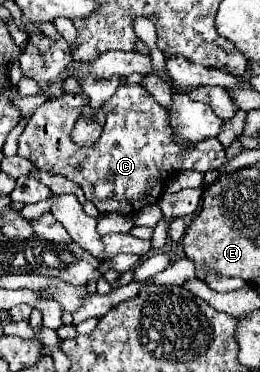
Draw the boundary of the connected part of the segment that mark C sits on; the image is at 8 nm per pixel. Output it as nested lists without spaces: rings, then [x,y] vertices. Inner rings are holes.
[[[127,84],[117,88],[117,92],[111,96],[109,102],[105,102],[103,108],[107,110],[107,122],[103,126],[101,138],[93,146],[83,148],[71,142],[71,132],[77,122],[77,94],[65,94],[57,100],[41,104],[27,120],[27,126],[19,136],[19,156],[31,160],[37,170],[59,174],[79,184],[85,192],[85,198],[91,200],[99,212],[135,216],[143,206],[155,204],[161,198],[163,182],[173,172],[185,170],[185,150],[173,142],[169,112],[141,84]]]

